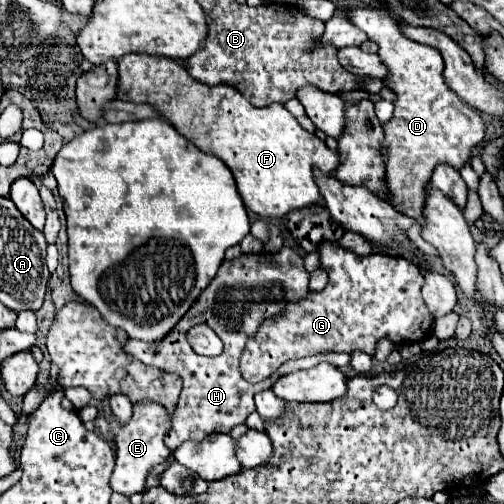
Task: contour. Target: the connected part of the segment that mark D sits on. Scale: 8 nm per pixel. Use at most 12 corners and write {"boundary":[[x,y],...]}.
{"boundary":[[349,18],[389,66],[387,186],[423,222],[435,166],[461,170],[485,124],[443,82],[443,58],[397,18]]}

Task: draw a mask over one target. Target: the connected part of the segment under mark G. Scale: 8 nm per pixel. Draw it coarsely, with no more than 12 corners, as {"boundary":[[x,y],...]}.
{"boundary":[[321,242],[329,284],[263,322],[241,358],[291,358],[431,334],[419,266]]}

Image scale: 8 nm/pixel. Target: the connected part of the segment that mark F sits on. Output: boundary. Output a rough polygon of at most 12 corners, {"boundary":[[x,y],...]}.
{"boundary":[[127,54],[117,98],[223,160],[245,208],[323,202],[339,158],[283,104]]}

